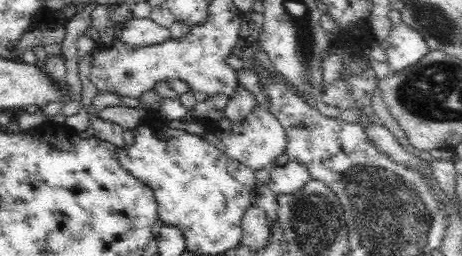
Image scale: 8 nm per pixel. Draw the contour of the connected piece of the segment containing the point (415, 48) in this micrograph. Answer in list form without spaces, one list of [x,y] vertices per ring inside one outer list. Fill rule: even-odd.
[[[404,23],[393,27],[392,34],[386,41],[389,42],[389,48],[385,48],[385,54],[389,58],[385,64],[391,75],[403,73],[430,52],[421,37]]]

